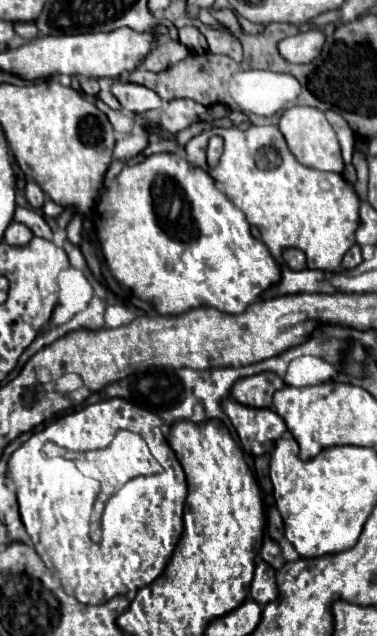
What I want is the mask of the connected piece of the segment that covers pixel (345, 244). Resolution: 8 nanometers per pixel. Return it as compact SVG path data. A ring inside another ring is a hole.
M249 126L247 130L231 128L213 128L211 132L195 136L187 146L187 162L205 168L205 150L211 136L223 138L223 154L211 176L217 186L229 196L229 200L245 214L251 226L257 226L261 232L261 240L267 244L273 258L279 258L287 248L299 248L307 254L307 266L311 270L337 272L341 268L343 254L355 244L355 228L359 224L359 198L355 194L353 184L349 184L341 174L321 172L315 168L307 168L297 162L297 158L289 152L287 142L277 126Z

